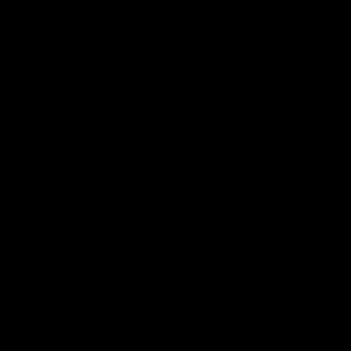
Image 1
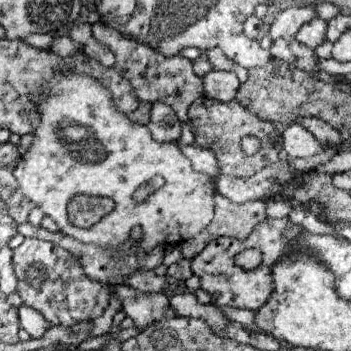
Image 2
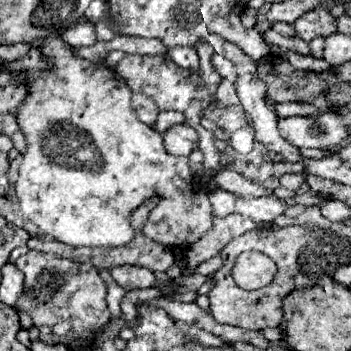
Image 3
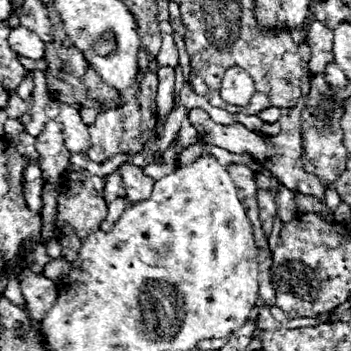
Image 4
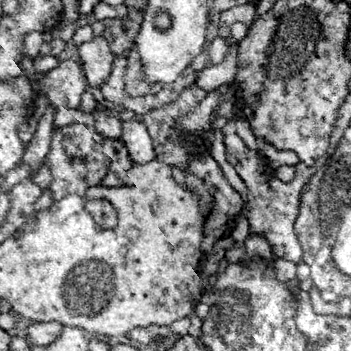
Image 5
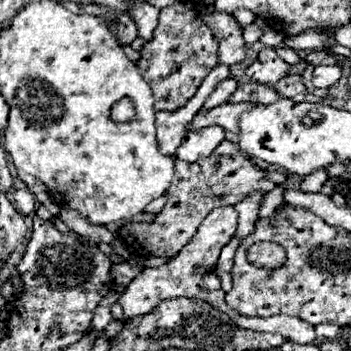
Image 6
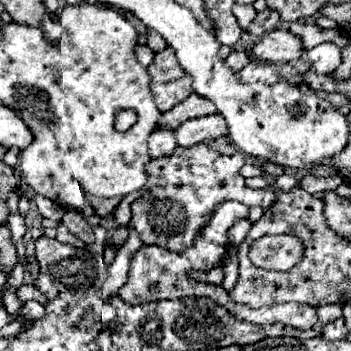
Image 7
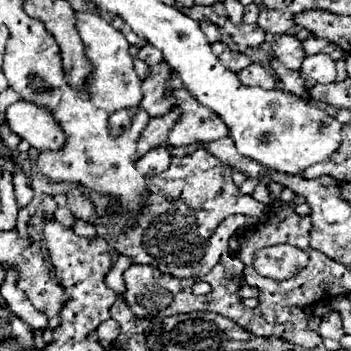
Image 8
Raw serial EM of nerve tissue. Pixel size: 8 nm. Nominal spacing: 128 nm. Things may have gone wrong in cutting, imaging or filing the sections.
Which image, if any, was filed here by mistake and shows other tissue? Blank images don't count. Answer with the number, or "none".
none

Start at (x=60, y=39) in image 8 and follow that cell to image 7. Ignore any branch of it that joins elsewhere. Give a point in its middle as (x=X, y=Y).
(x=26, y=7)

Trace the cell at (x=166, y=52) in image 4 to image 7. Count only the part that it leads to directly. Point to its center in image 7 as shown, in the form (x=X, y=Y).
(x=312, y=184)

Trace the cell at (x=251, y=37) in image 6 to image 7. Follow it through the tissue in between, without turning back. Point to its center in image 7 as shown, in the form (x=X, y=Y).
(x=245, y=14)

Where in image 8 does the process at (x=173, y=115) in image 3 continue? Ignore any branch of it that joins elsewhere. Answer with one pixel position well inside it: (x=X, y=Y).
(x=232, y=60)

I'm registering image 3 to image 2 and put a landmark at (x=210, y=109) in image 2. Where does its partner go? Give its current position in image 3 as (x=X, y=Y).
(x=214, y=119)

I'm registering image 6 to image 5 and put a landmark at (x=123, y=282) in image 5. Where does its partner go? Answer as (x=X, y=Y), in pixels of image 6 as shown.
(x=58, y=145)

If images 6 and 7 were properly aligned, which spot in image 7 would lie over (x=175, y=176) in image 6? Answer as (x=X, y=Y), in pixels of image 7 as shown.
(x=172, y=160)

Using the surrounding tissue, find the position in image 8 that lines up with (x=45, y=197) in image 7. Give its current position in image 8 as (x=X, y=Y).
(x=49, y=186)

